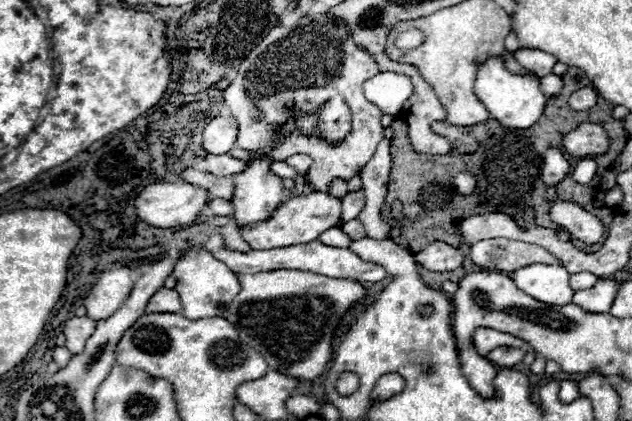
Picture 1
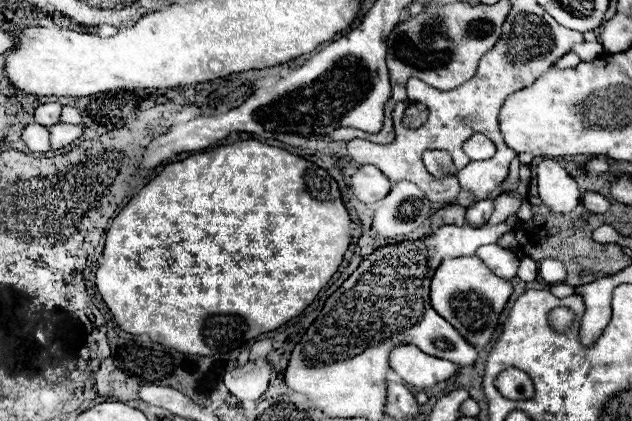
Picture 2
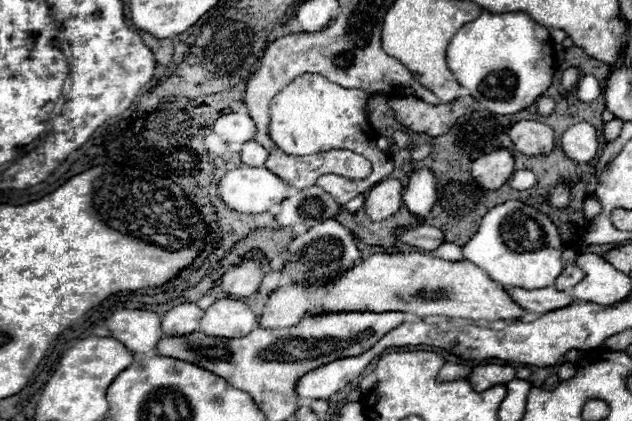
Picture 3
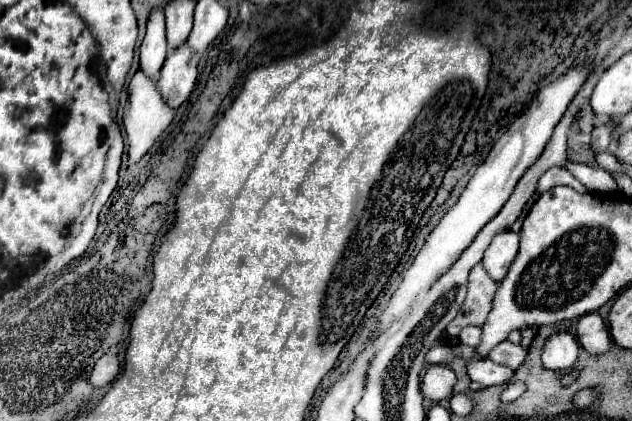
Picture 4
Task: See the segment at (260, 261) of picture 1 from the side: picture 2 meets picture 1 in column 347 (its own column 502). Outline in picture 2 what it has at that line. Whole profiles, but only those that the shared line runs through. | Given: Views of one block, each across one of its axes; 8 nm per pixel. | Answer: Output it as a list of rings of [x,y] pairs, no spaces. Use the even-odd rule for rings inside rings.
[[[488,244],[488,246],[478,248],[476,256],[480,260],[484,260],[484,264],[488,264],[488,268],[492,268],[492,272],[496,276],[506,278],[506,280],[512,280],[516,276],[518,258],[516,258],[514,252],[510,252],[506,248],[500,248],[498,244]]]

